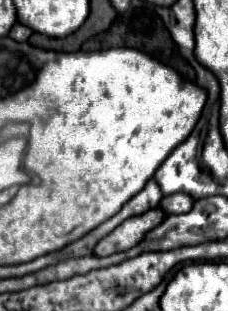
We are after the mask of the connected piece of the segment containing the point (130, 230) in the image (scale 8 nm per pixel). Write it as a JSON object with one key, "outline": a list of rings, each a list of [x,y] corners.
{"outline":[[[159,206],[151,208],[143,214],[127,218],[113,232],[109,232],[103,240],[99,240],[99,244],[95,246],[95,256],[109,256],[115,252],[129,250],[131,246],[139,244],[153,228],[157,228],[159,222],[163,222],[165,218],[167,218],[167,214],[163,214],[163,210]]]}

